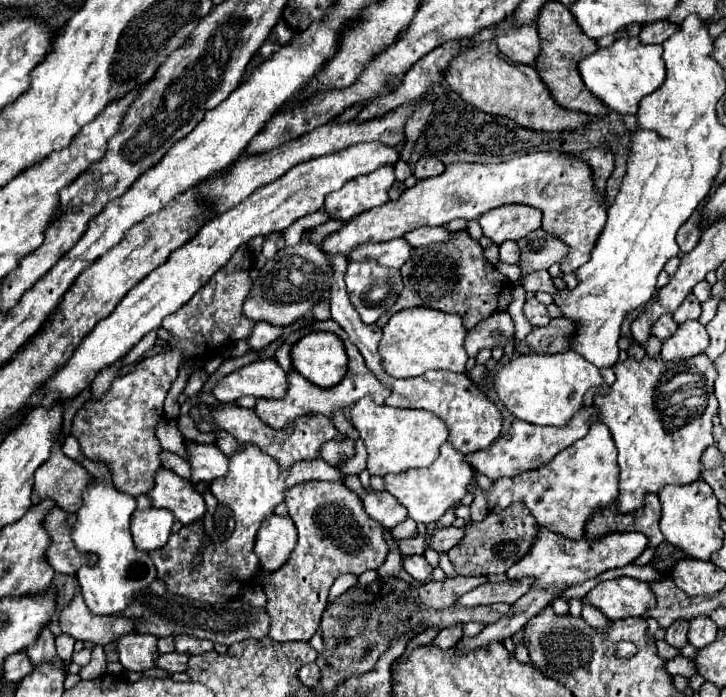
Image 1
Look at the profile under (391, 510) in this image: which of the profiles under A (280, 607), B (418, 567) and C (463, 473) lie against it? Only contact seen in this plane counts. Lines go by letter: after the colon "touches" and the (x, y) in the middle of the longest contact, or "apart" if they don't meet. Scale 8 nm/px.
A: touches (362, 504)
B: apart
C: touches (398, 502)

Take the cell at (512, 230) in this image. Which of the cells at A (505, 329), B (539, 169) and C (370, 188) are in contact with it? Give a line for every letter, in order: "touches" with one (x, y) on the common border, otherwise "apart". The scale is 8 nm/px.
A: apart
B: touches (516, 203)
C: apart

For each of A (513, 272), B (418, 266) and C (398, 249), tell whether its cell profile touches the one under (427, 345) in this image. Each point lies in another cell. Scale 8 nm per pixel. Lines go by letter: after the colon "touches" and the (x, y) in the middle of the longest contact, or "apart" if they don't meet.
A: apart
B: touches (428, 307)
C: apart

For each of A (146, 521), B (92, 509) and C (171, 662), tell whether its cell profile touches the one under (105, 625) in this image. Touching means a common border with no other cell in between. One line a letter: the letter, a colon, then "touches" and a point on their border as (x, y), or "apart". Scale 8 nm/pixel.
A: apart
B: touches (89, 608)
C: apart

